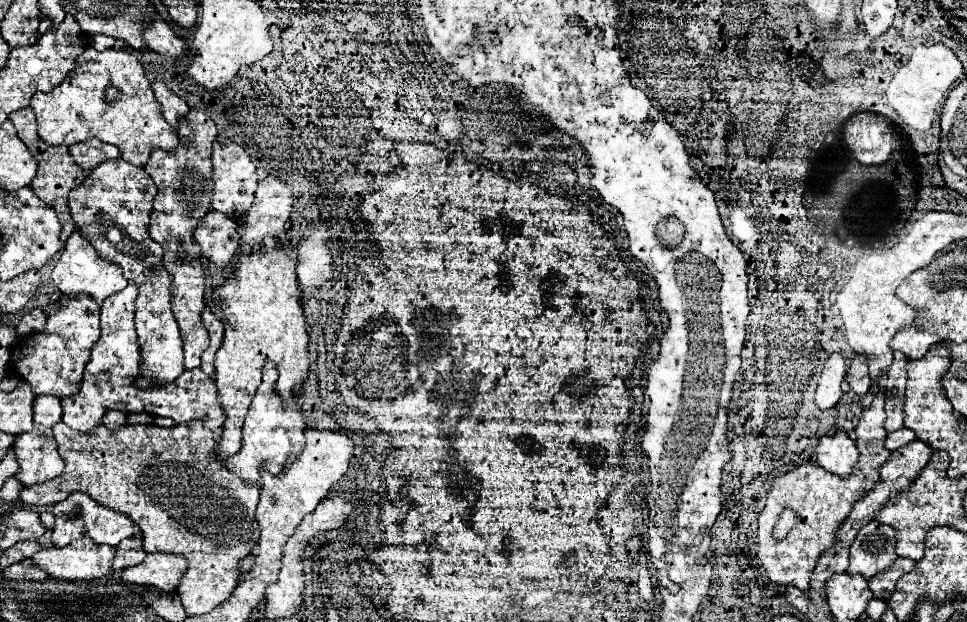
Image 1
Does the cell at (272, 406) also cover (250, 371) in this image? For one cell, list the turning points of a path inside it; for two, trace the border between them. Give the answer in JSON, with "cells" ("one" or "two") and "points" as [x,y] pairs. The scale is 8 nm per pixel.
{"cells":"two","points":[[249,406],[251,405],[252,399],[254,398],[254,395],[256,394],[258,387],[260,386],[264,365],[266,365],[266,363],[268,362]]}

